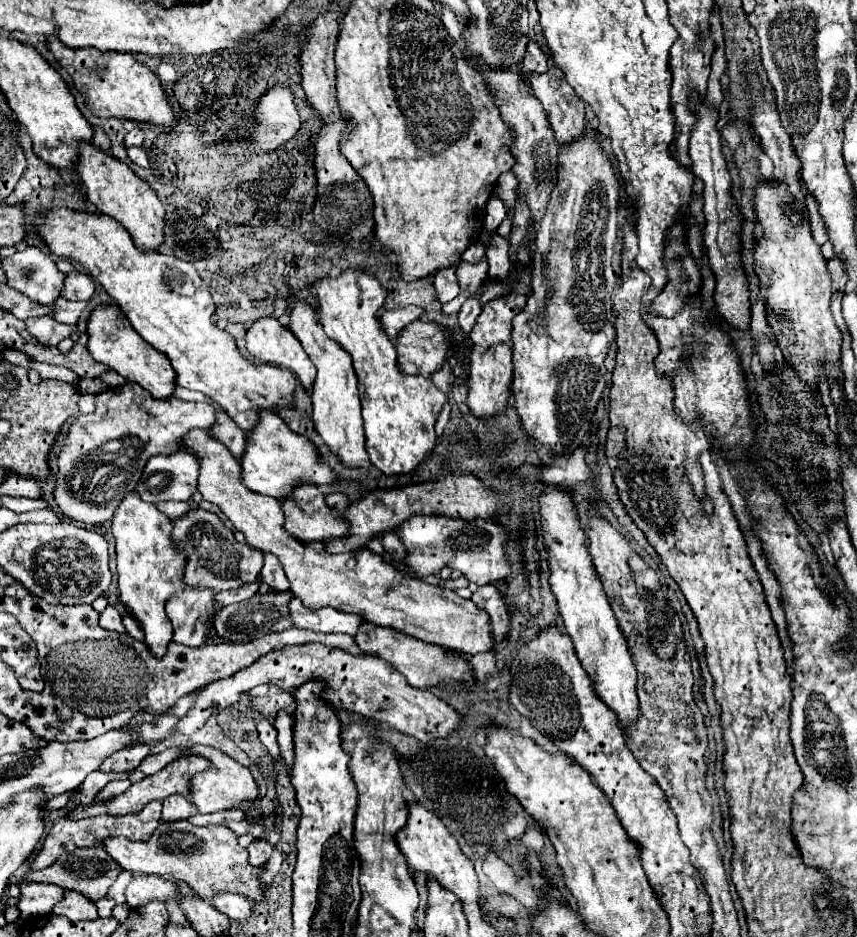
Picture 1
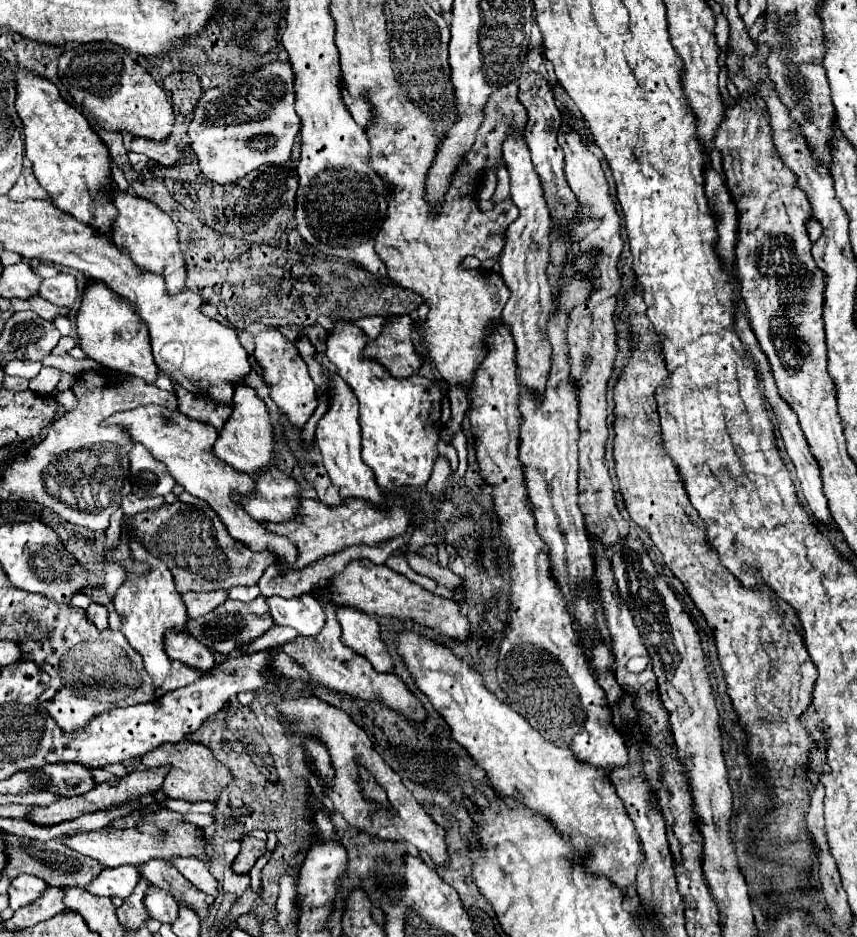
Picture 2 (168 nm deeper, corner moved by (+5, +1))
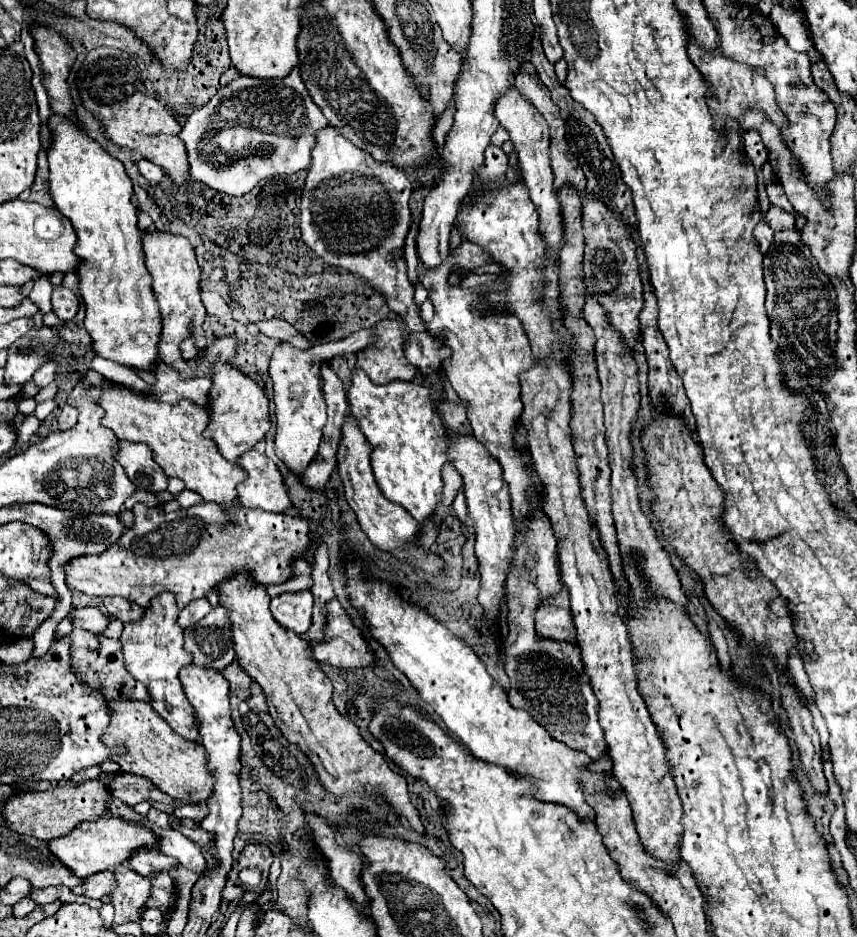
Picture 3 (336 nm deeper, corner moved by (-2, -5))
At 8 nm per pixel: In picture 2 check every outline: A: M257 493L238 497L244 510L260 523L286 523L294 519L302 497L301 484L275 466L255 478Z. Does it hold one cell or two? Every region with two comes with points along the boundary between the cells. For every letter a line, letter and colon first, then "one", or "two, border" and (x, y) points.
A: one

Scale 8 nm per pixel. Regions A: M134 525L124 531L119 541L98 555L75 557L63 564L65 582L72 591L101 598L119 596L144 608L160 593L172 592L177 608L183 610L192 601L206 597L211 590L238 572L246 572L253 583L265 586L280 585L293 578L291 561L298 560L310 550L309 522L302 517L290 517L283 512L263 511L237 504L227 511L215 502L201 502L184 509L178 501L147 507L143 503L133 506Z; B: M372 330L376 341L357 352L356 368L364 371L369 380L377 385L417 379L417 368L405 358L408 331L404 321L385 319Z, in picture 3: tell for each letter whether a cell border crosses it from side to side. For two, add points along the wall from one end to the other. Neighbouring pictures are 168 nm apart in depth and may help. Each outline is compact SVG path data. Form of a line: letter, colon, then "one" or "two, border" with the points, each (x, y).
A: one
B: one

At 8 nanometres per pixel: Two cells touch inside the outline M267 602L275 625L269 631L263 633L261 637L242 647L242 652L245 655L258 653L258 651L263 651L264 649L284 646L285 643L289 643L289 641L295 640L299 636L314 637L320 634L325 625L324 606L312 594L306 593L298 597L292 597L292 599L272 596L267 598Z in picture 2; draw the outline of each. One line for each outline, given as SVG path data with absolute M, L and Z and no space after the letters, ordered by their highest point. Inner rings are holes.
M306 593L292 599L279 596L267 598L275 625L293 627L300 636L314 637L325 625L325 610L321 601Z
M273 625L261 637L254 639L254 641L246 644L245 647L242 647L242 652L245 655L250 655L251 653L258 653L258 651L263 651L264 649L281 647L285 643L297 639L299 636L300 633L293 630L293 627Z

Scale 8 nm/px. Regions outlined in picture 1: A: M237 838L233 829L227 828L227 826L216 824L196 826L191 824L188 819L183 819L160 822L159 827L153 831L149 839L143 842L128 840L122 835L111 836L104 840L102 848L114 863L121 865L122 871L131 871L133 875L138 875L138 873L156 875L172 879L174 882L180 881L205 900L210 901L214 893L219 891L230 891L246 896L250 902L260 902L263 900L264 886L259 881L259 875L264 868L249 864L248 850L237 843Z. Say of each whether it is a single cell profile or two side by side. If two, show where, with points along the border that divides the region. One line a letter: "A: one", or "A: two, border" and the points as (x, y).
A: one

